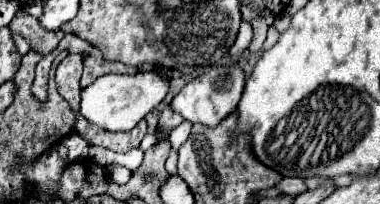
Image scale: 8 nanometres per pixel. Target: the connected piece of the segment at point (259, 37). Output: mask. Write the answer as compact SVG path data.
M258 17L250 22L253 28L253 39L249 46L249 51L258 52L266 39L269 26L266 24L263 17Z

